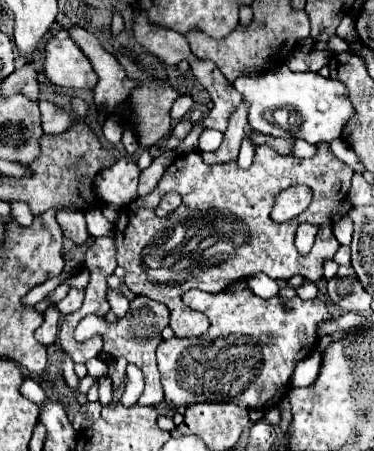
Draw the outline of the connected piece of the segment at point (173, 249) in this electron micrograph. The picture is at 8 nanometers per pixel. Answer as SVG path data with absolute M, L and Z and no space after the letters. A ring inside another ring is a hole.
M328 142L318 144L318 154L310 160L302 160L296 156L280 156L270 146L260 146L260 148L256 148L254 162L248 170L240 170L236 166L236 162L208 166L202 162L198 152L182 154L182 158L176 158L168 166L168 170L164 172L158 186L146 198L136 198L132 204L128 204L120 210L120 216L116 220L114 240L118 246L118 254L116 254L118 266L122 266L126 270L124 282L132 294L158 300L170 308L170 328L174 330L174 334L178 338L198 338L200 334L204 334L208 330L210 322L208 322L206 314L196 312L182 302L182 294L190 288L200 288L204 292L222 292L234 280L250 278L260 272L268 274L274 280L290 280L294 274L302 274L304 278L316 282L324 276L324 268L322 268L324 260L334 258L336 250L340 248L338 240L332 234L328 218L334 212L334 208L338 206L338 202L342 202L344 192L348 192L352 176L354 176L354 172L342 160L334 158L334 154L328 148ZM294 184L306 184L312 188L314 198L312 198L310 206L300 216L296 216L288 222L282 222L282 224L274 222L270 218L270 212L276 204L276 196ZM168 192L178 192L182 196L182 206L178 210L174 210L174 214L170 214L166 218L158 218L154 210L156 210L158 202L162 200L162 196ZM302 222L318 222L318 226L320 226L316 242L314 242L310 254L306 254L306 256L302 256L294 246L296 228Z

